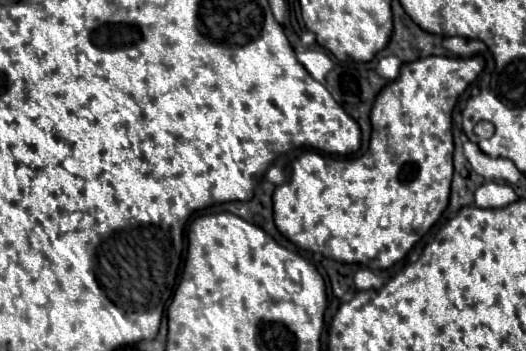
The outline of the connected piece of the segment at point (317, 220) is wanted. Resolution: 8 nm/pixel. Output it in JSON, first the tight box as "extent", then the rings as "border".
{"extent":[273,56,485,270],"border":[[[427,56],[401,66],[401,76],[387,84],[375,98],[371,110],[371,144],[363,156],[335,158],[305,152],[293,162],[287,182],[273,192],[273,214],[277,230],[303,250],[319,252],[345,264],[361,264],[371,270],[387,270],[431,230],[449,204],[453,176],[453,132],[451,112],[457,98],[479,76],[485,62],[481,56]]]}

